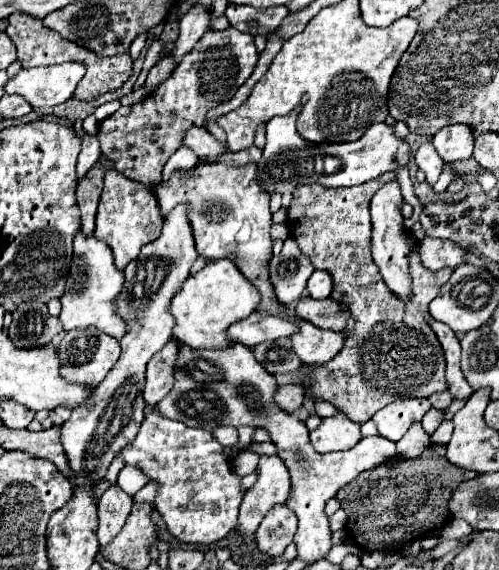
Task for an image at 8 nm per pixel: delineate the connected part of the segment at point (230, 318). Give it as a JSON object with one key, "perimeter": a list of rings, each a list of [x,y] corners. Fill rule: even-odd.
{"perimeter":[[[230,259],[208,261],[204,269],[190,275],[182,283],[170,301],[170,313],[176,319],[174,339],[196,349],[228,347],[232,341],[228,341],[224,335],[226,327],[248,317],[256,309],[258,301],[260,295],[256,295],[256,289],[240,275]]]}

